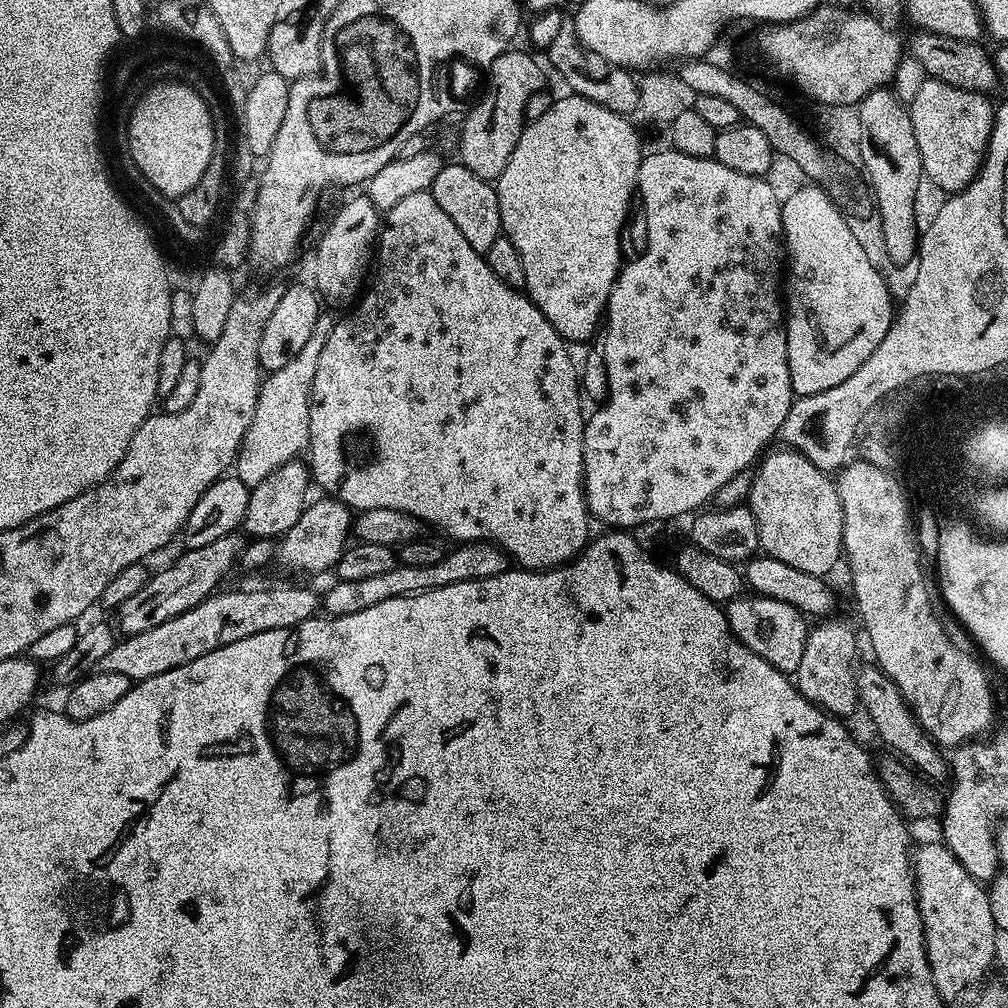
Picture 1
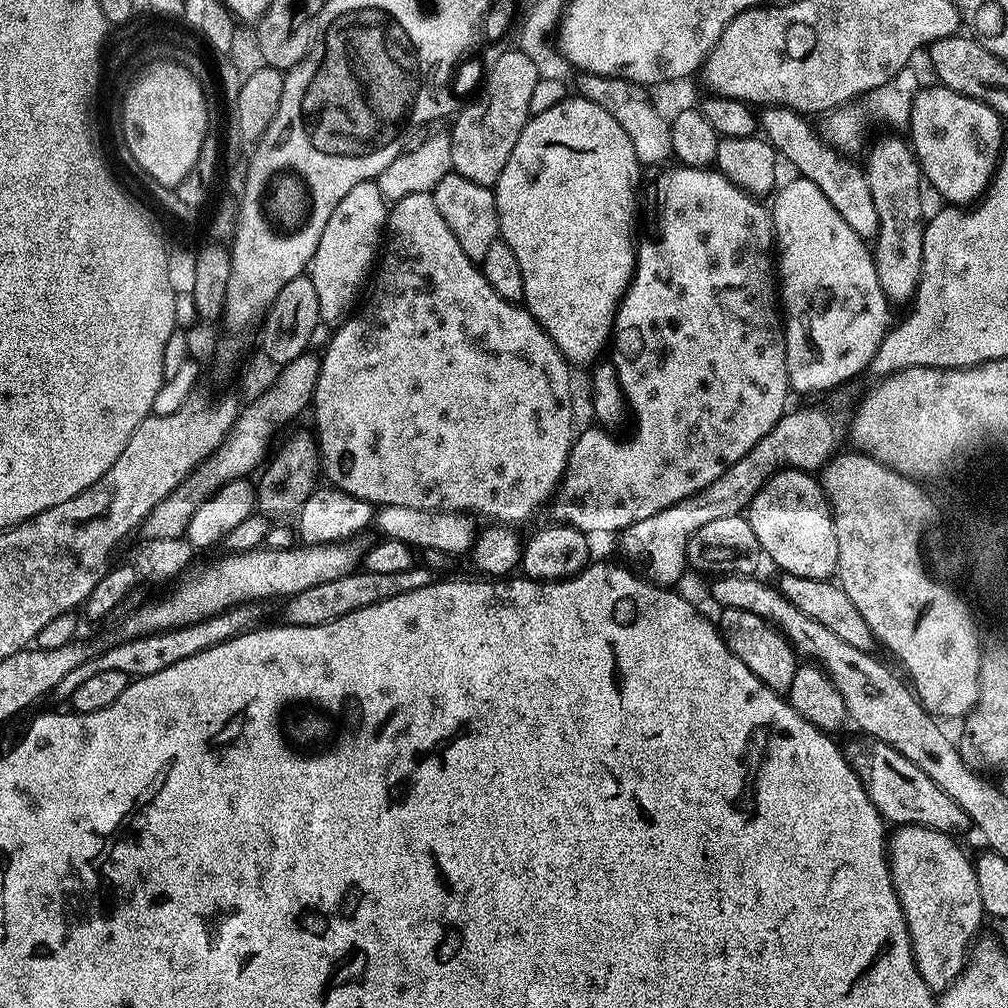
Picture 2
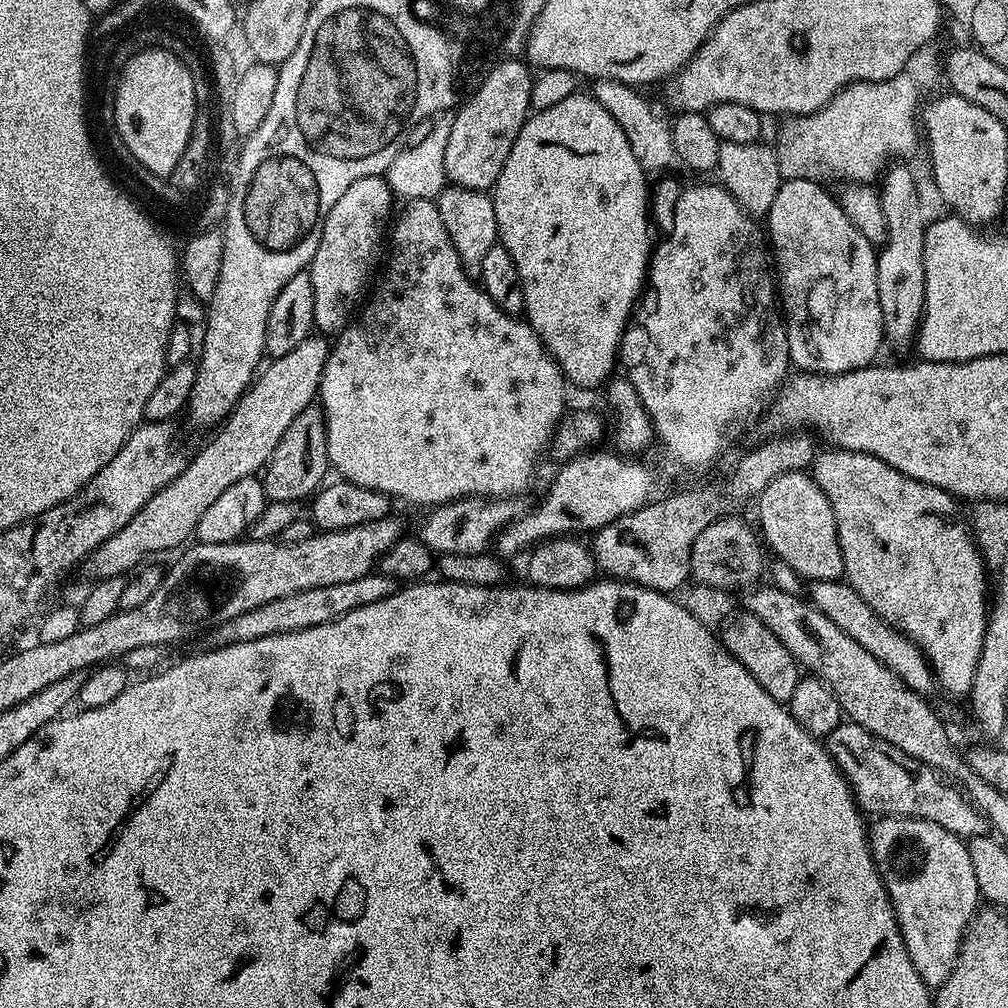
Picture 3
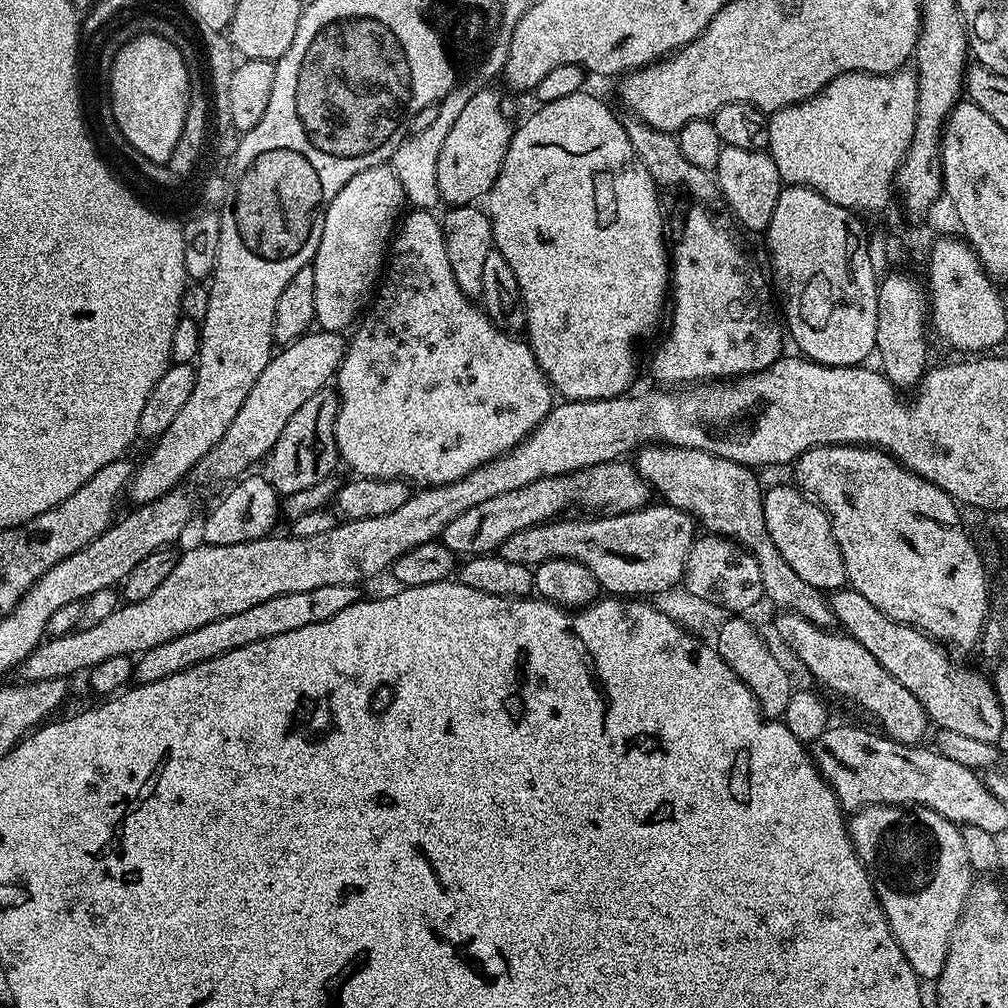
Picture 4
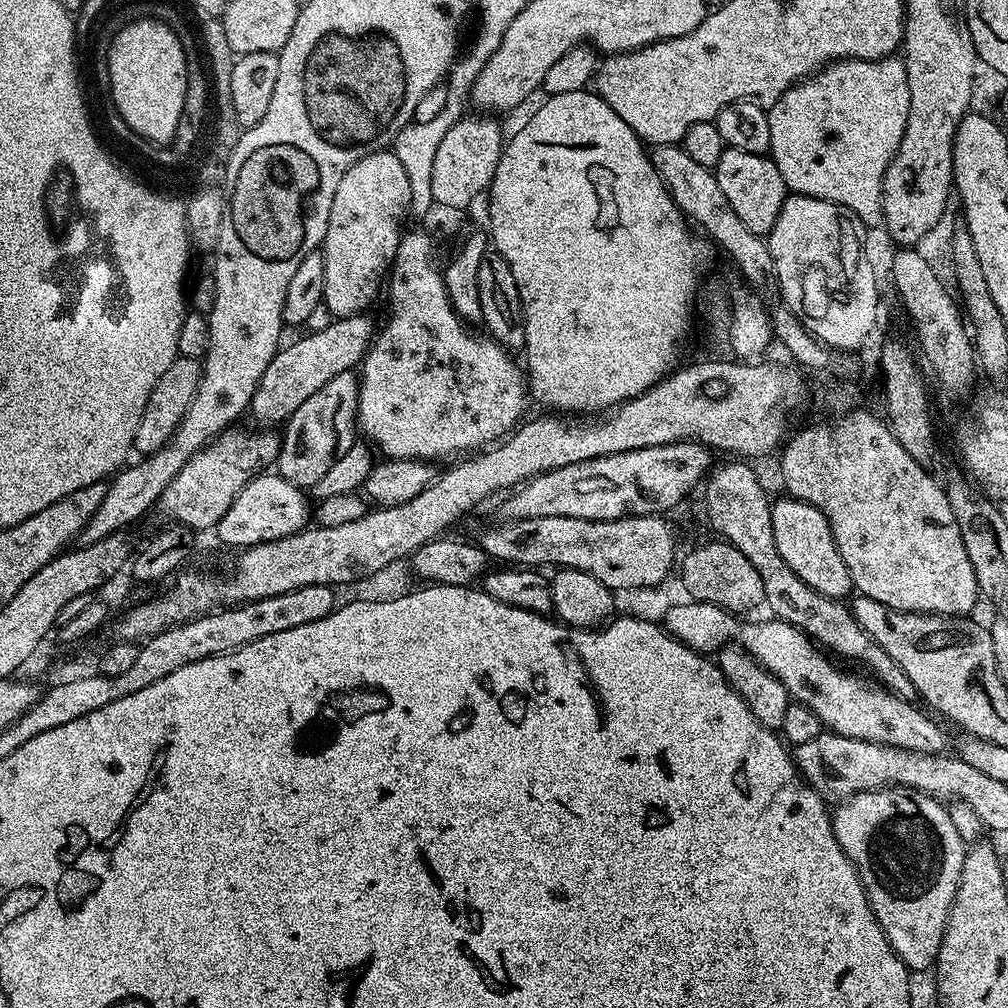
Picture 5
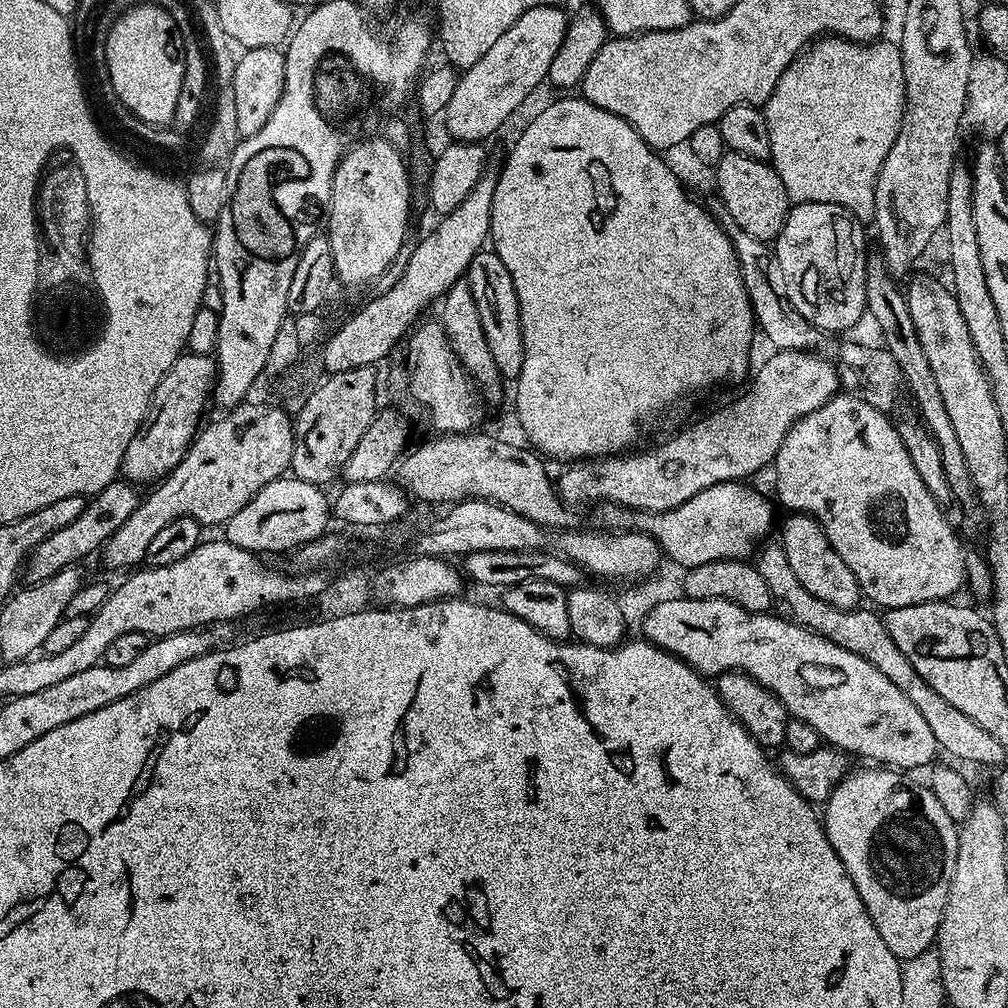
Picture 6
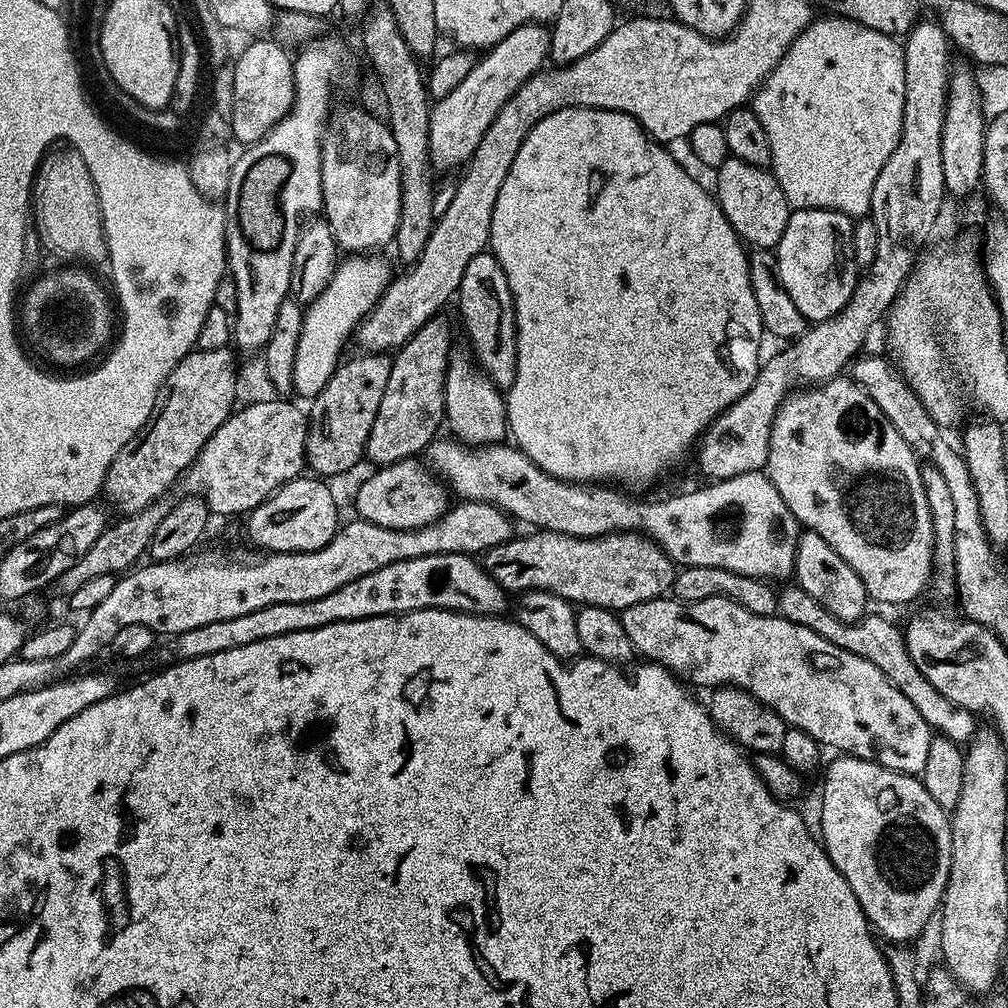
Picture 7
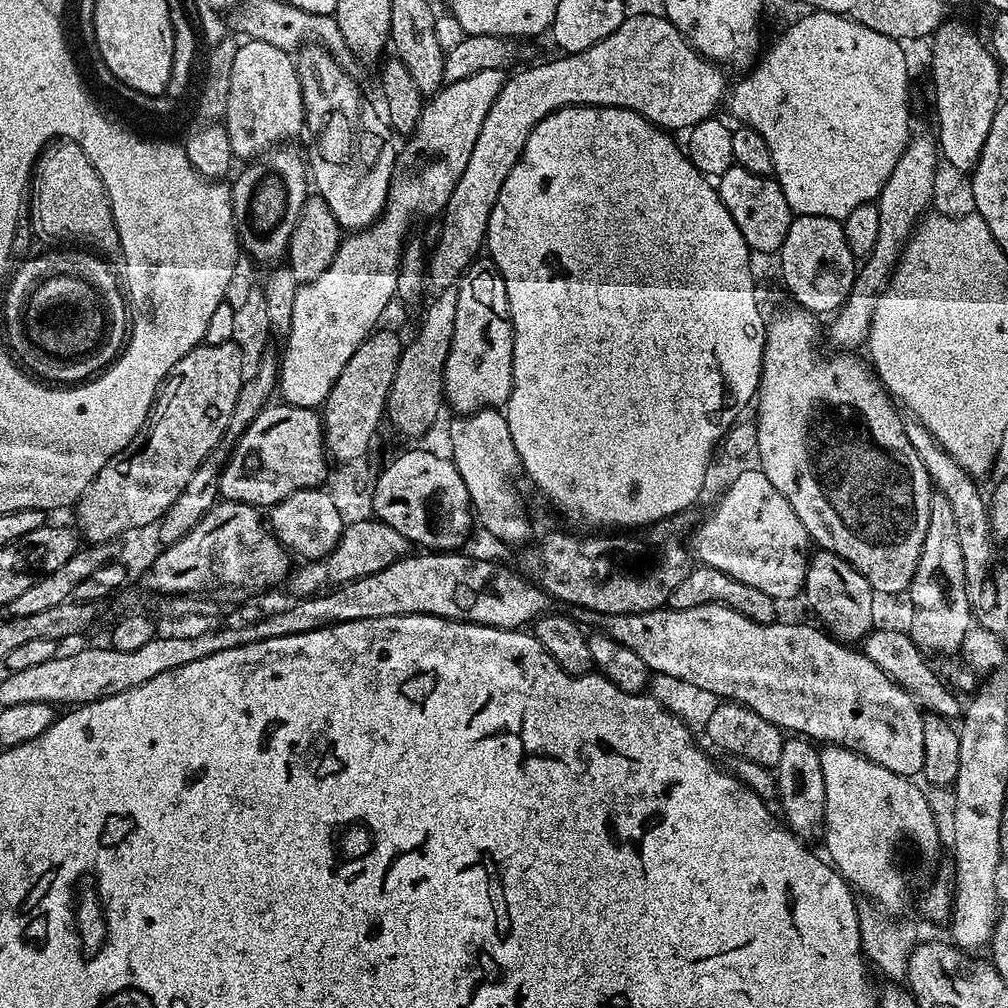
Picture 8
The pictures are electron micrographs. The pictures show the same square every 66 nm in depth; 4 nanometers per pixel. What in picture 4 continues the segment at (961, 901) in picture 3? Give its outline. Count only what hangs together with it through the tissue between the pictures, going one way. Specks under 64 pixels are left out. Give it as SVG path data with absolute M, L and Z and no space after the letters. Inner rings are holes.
M870 804L853 816L856 817L847 821L848 837L852 839L858 858L872 877L876 897L886 914L890 930L902 954L906 954L906 962L910 962L914 974L921 981L935 982L942 974L942 966L946 966L950 938L974 883L974 873L970 858L966 858L966 846L962 842L960 828L942 818L942 814L934 814L934 810L915 806Z

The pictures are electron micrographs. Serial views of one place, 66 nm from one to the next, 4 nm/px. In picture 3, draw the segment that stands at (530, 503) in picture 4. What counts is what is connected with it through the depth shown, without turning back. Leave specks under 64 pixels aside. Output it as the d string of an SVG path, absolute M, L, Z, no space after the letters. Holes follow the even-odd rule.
M465 498L453 500L450 504L442 504L433 507L424 516L420 524L418 538L427 546L433 554L445 556L446 554L466 554L473 556L479 552L488 552L490 545L495 541L509 523L520 519L526 512L525 501L520 498Z

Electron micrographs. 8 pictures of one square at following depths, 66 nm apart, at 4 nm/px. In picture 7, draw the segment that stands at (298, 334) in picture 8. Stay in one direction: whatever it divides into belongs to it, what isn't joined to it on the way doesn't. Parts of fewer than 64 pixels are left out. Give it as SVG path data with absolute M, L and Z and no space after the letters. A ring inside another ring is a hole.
M543 23L518 26L518 30L506 34L502 42L487 49L450 94L432 104L428 150L433 169L448 172L451 168L467 165L474 150L478 150L478 142L482 142L482 134L486 134L490 122L498 118L498 110L506 106L508 99L535 72L545 67L551 47L552 37ZM348 254L337 263L336 273L330 278L326 290L303 309L301 337L294 356L293 386L295 395L317 396L330 382L345 355L344 347L353 339L356 325L380 300L394 279L394 271L380 254Z

